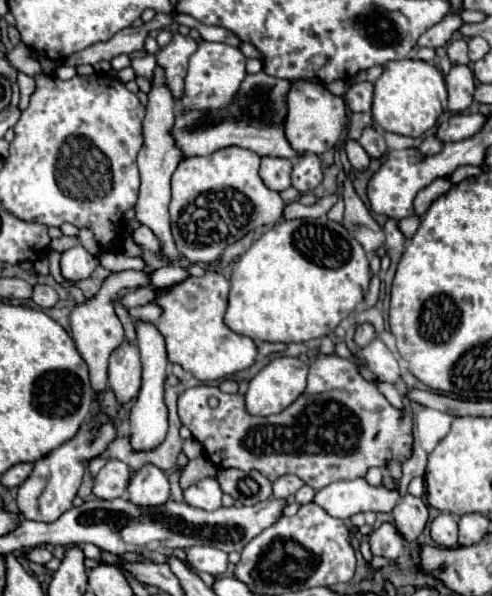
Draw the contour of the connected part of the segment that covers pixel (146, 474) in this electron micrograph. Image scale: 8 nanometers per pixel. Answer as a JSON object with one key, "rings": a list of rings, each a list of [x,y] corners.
{"rings":[[[153,464],[139,468],[129,482],[129,500],[139,506],[159,506],[169,500],[169,480],[165,472]]]}

